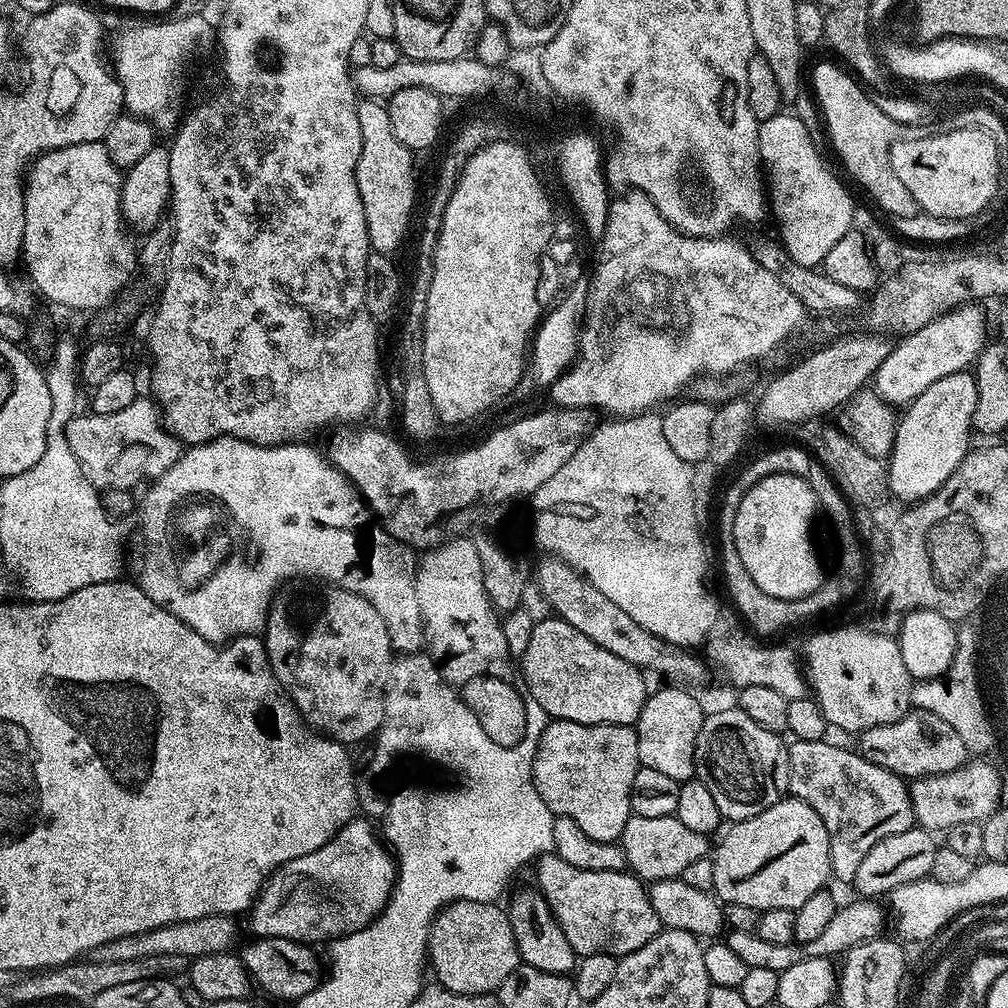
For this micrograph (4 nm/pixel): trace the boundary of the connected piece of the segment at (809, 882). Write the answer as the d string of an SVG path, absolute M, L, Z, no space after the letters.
M782 798L774 806L762 810L762 814L737 820L729 828L732 829L721 838L717 848L715 845L714 855L711 857L714 866L714 892L724 904L742 902L742 906L757 910L795 910L828 884L826 882L832 876L830 838L826 834L826 826L822 826L822 818L818 818L818 814L814 814L814 810L810 810L806 802L795 798Z

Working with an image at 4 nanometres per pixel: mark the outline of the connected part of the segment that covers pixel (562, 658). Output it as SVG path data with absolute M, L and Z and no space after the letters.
M551 618L552 620L540 620L528 632L528 641L524 644L524 657L518 660L519 671L524 671L523 687L528 687L527 695L534 702L538 702L538 706L542 706L542 710L548 712L549 717L557 720L569 720L570 722L578 722L579 724L626 724L635 725L637 718L646 699L646 691L644 692L644 676L645 673L641 669L634 667L630 662L626 662L622 658L618 658L618 654L610 654L610 650L602 650L602 646L598 646L598 642L590 642L590 638L586 638L586 634L582 634L579 630L574 630L574 626L570 626L570 622L559 618Z

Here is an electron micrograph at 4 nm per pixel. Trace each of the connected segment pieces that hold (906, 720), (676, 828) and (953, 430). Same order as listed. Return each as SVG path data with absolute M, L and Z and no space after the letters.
M913 707L905 716L898 718L898 722L868 728L865 732L859 733L858 740L860 740L858 751L861 756L874 762L874 766L882 766L901 778L946 774L950 770L961 768L970 756L968 747L962 742L962 738L958 738L958 730L954 730L954 726L950 726L950 722L942 722L942 718L938 718L938 714L930 714L930 710L922 710L918 707Z
M631 815L618 841L620 849L624 852L625 865L644 882L679 878L682 870L686 870L686 866L690 866L690 862L698 862L709 855L710 844L708 848L708 842L710 842L708 836L703 836L694 830L687 829L686 826L682 826L682 822L678 822L675 815L666 818L642 818Z
M965 370L938 378L918 398L903 409L896 421L896 437L892 442L892 454L887 457L888 490L893 497L905 500L911 506L932 496L954 474L958 462L970 451L968 432L973 431L972 419L978 406L976 377Z

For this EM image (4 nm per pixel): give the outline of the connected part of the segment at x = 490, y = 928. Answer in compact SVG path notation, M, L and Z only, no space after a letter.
M456 900L436 915L428 930L426 960L430 965L430 972L432 970L436 975L435 983L439 987L467 996L499 993L502 982L506 982L506 978L510 978L510 974L514 974L514 970L521 965L507 911L499 903L483 904L477 900Z

